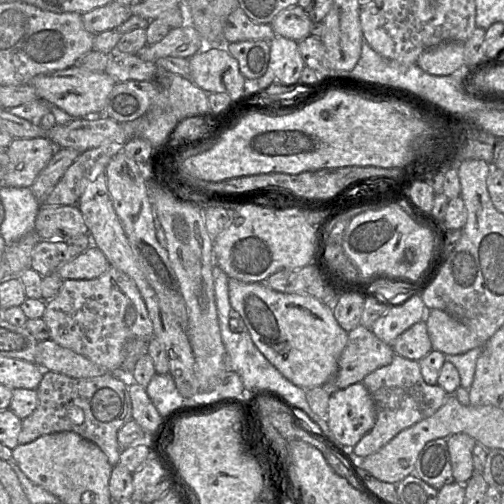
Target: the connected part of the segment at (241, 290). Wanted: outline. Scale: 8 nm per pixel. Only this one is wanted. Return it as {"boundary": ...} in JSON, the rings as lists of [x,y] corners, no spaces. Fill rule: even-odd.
{"boundary":[[[229,278],[228,290],[231,307],[243,319],[253,343],[285,378],[303,389],[325,386],[331,382],[347,344],[348,332],[339,325],[330,305],[308,294],[275,291],[263,282],[245,283]]]}

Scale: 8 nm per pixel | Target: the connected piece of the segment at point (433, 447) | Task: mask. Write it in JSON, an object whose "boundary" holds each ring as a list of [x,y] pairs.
{"boundary":[[[447,438],[435,439],[424,445],[418,454],[412,475],[437,490],[455,482]]]}

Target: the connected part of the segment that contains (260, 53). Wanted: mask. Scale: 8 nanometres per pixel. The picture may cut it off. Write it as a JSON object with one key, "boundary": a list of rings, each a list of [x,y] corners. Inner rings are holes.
{"boundary":[[[238,41],[226,43],[225,48],[237,60],[239,70],[247,80],[257,80],[265,74],[270,57],[269,41]]]}

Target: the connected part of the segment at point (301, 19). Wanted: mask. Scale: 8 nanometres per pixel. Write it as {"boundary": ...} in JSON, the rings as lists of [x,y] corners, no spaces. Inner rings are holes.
{"boundary":[[[299,5],[282,10],[270,23],[275,34],[296,42],[310,34],[312,20]]]}

